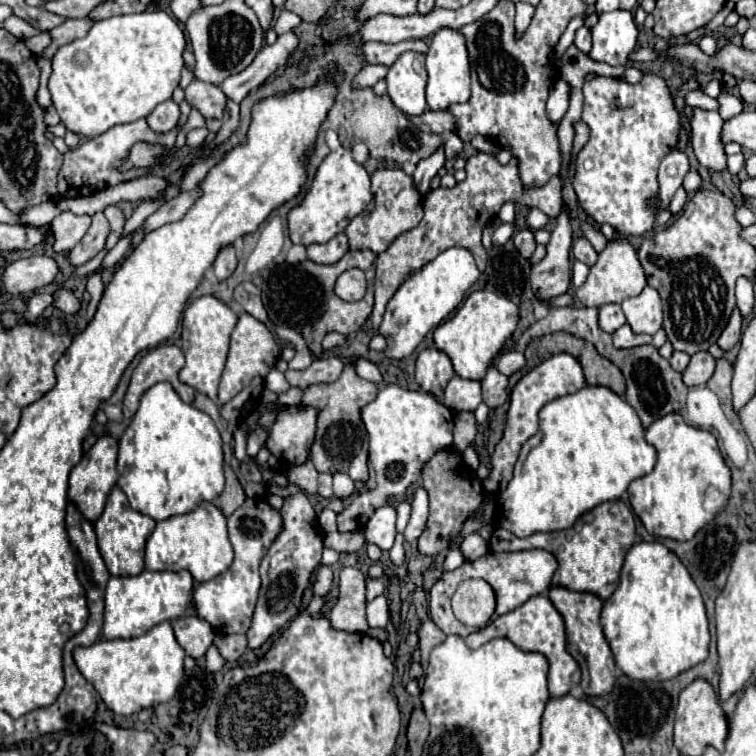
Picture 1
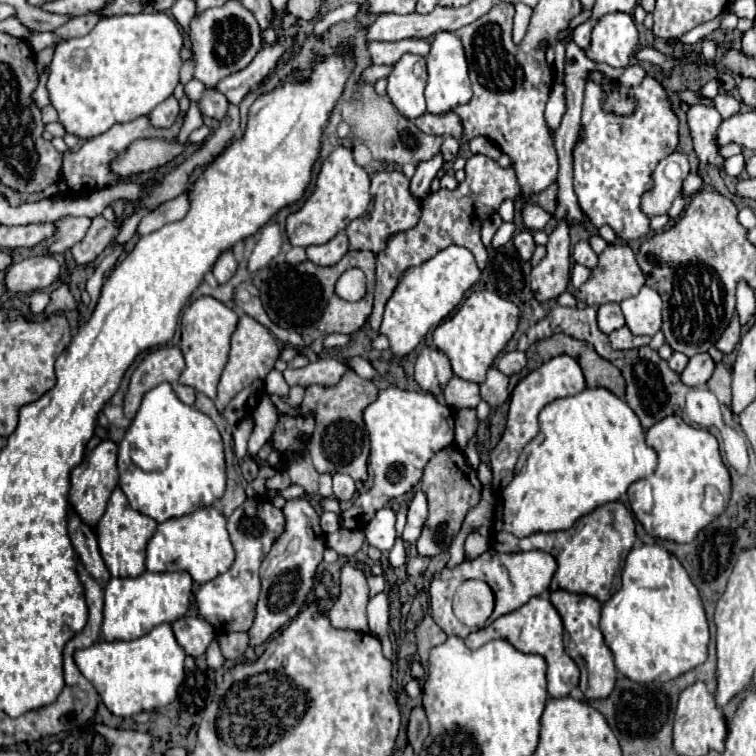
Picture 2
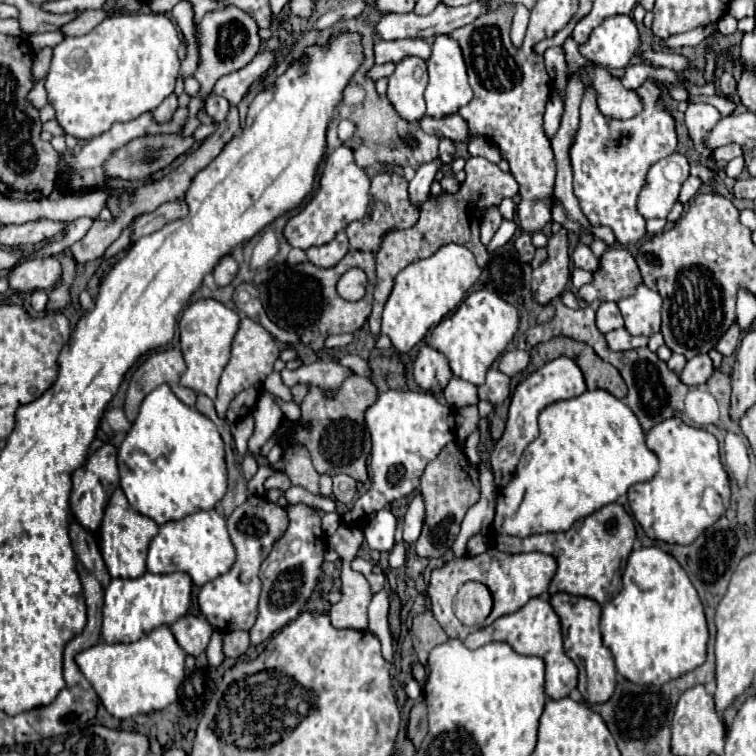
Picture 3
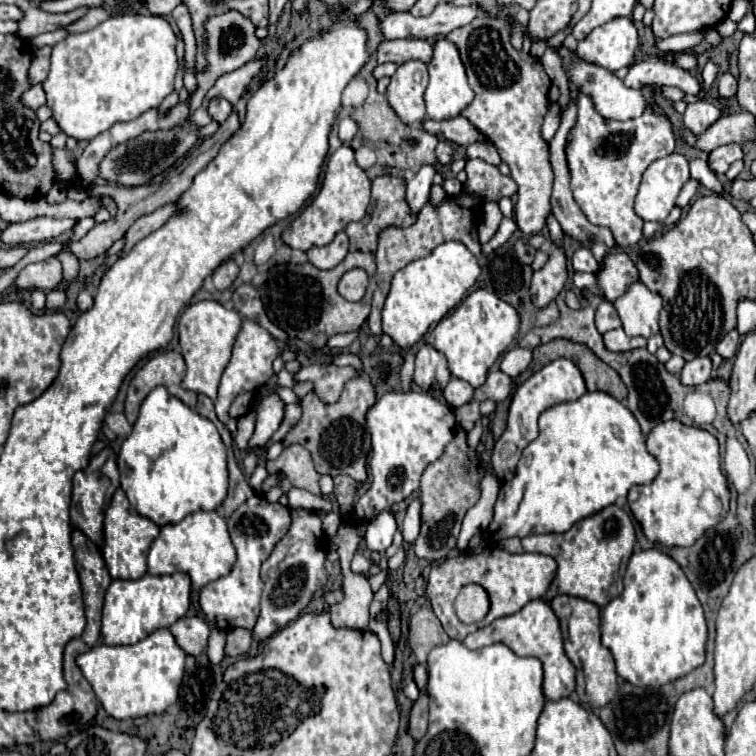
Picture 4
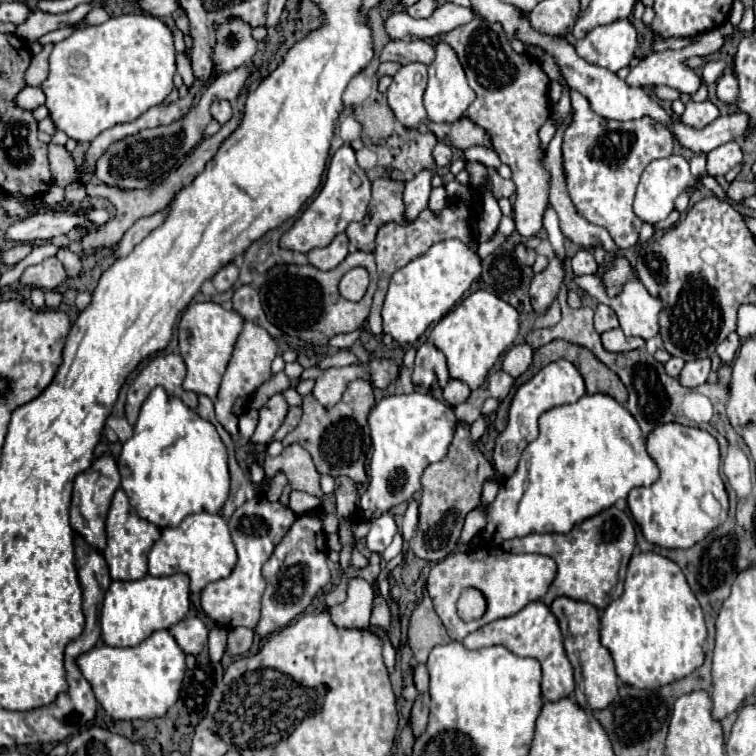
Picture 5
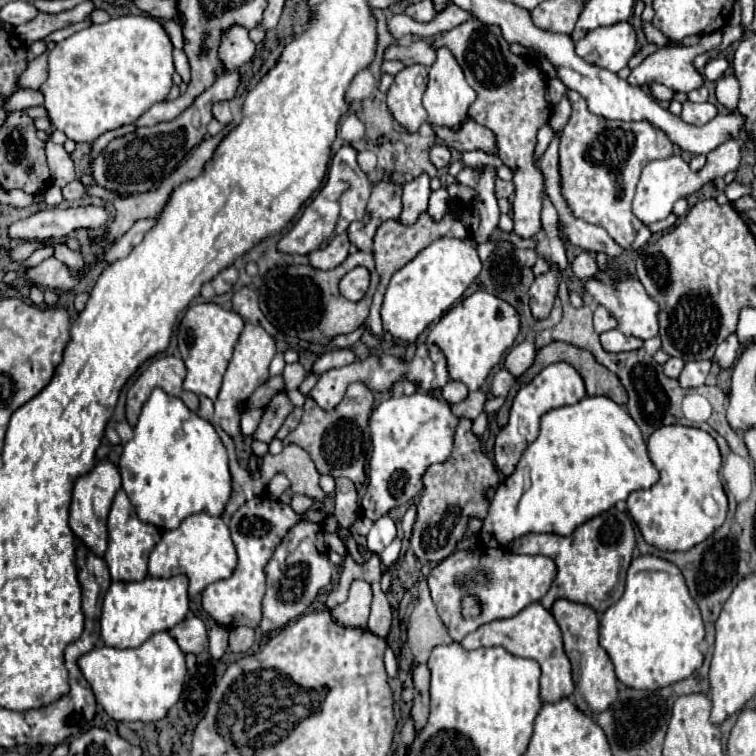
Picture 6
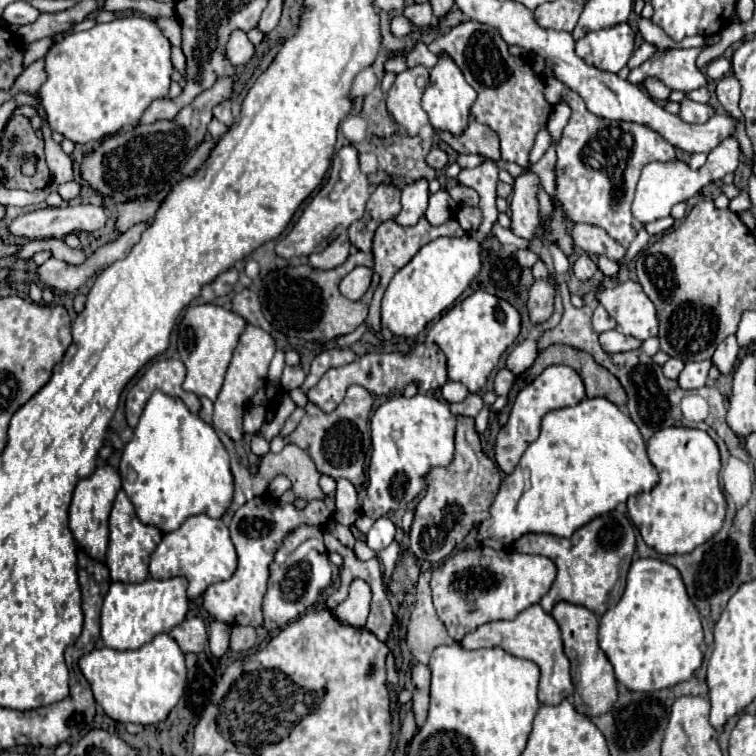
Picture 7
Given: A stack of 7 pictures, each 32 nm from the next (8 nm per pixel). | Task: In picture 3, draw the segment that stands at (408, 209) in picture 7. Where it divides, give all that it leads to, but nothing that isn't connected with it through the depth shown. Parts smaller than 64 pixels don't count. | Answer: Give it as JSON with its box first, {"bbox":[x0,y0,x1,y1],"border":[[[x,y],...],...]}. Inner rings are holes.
{"bbox":[408,160,440,208],"border":[[[434,160],[432,164],[422,164],[416,170],[416,176],[408,182],[408,196],[416,208],[420,208],[430,198],[430,186],[438,168],[440,168],[440,160]]]}

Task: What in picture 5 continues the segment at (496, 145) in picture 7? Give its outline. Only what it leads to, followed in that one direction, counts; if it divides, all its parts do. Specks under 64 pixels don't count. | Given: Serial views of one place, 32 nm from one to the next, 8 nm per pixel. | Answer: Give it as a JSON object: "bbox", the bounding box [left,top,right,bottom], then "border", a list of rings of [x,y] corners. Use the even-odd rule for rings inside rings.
{"bbox":[428,118,492,150],"border":[[[462,118],[456,124],[428,122],[428,128],[438,136],[440,142],[450,142],[460,150],[468,150],[472,146],[492,146],[490,134],[468,118]]]}

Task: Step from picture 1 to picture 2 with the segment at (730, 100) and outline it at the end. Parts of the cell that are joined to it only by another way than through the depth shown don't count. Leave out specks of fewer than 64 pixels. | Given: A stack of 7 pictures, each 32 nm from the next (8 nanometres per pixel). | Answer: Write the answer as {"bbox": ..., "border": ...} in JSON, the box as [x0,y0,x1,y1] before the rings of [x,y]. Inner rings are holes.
{"bbox":[712,92,741,119],"border":[[[720,92],[712,100],[722,119],[730,118],[730,116],[737,114],[741,107],[741,102],[724,92]]]}

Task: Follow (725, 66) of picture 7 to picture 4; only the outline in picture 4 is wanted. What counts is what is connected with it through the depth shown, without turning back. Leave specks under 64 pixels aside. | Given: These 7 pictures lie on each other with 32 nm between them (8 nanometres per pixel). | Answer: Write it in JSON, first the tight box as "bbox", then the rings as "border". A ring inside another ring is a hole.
{"bbox":[701,60,718,88],"border":[[[712,60],[707,62],[701,72],[703,78],[703,87],[710,88],[713,85],[718,71],[718,64],[714,63]]]}

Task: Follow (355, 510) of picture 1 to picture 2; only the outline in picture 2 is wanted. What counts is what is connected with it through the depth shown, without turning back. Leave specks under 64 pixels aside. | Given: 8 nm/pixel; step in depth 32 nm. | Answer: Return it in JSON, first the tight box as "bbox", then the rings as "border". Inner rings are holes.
{"bbox":[340,386,454,528],"border":[[[390,386],[386,390],[382,390],[376,398],[376,402],[372,402],[366,410],[364,410],[364,422],[366,422],[366,430],[370,434],[370,466],[374,470],[374,486],[358,496],[358,500],[354,500],[354,504],[344,510],[340,514],[340,526],[342,528],[364,528],[368,524],[368,520],[372,520],[372,516],[384,508],[392,498],[400,498],[404,494],[408,494],[422,478],[422,470],[428,464],[428,460],[440,452],[442,448],[446,448],[448,444],[454,442],[454,412],[440,404],[432,394],[428,392],[408,392],[408,390],[400,390],[396,386]]]}

